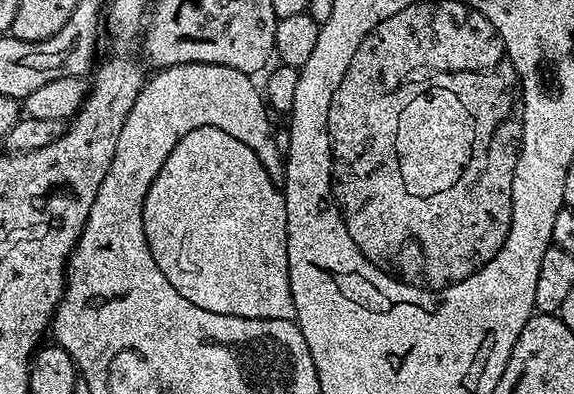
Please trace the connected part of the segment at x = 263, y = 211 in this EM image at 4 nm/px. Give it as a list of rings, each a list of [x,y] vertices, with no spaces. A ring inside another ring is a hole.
[[[213,125],[194,126],[191,132],[187,132],[171,150],[170,156],[164,161],[159,175],[144,191],[141,206],[141,219],[144,226],[144,238],[151,250],[152,259],[156,267],[166,276],[183,300],[188,300],[203,311],[215,312],[216,315],[239,316],[245,319],[271,319],[294,321],[294,298],[291,296],[289,265],[287,264],[287,216],[284,193],[278,188],[276,181],[270,176],[255,152],[235,139],[230,133],[215,128]]]

